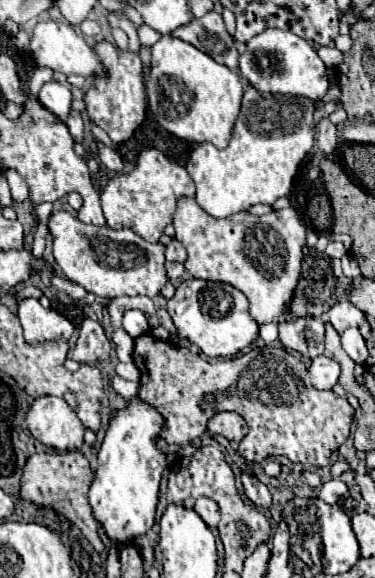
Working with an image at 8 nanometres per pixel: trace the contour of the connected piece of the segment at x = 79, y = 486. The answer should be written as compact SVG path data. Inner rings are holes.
M79 450L65 452L65 454L33 454L23 468L19 496L21 500L35 504L37 508L55 510L61 520L75 524L85 534L85 538L91 542L94 549L101 552L103 544L97 534L99 524L95 522L91 514L91 506L87 502L87 490L91 486L91 480L93 480L93 470L87 458Z

